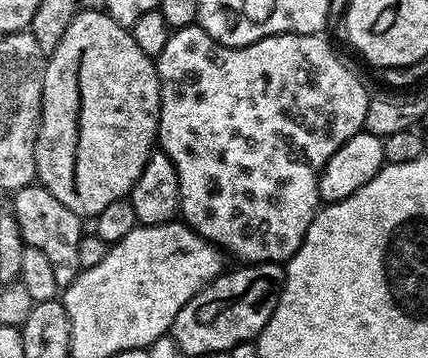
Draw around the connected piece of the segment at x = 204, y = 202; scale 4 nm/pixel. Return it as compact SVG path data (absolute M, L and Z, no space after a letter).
M193 23L172 30L170 39L166 39L166 47L162 47L162 55L155 58L158 79L160 80L160 132L158 145L164 154L174 163L174 171L178 171L180 184L179 216L202 239L223 251L229 258L237 257L237 262L245 265L258 263L287 263L302 247L302 239L306 239L306 231L312 220L316 218L322 202L318 183L320 173L326 167L330 155L346 143L356 133L361 132L366 119L366 107L370 100L370 92L340 62L340 57L324 42L323 36L314 33L280 33L276 37L267 37L255 41L252 45L243 45L231 49L214 40L198 23Z

